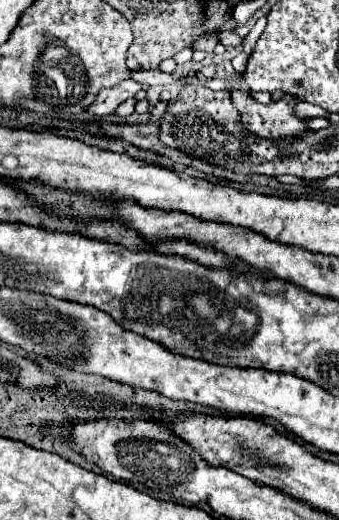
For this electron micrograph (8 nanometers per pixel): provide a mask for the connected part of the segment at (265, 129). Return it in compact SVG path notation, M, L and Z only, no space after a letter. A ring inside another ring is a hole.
M232 89L230 97L240 113L240 121L256 137L282 139L296 137L308 131L306 121L298 119L294 113L294 105L298 103L298 99L292 99L292 95L284 95L280 101L272 101L268 105L254 101L250 93L242 89Z

